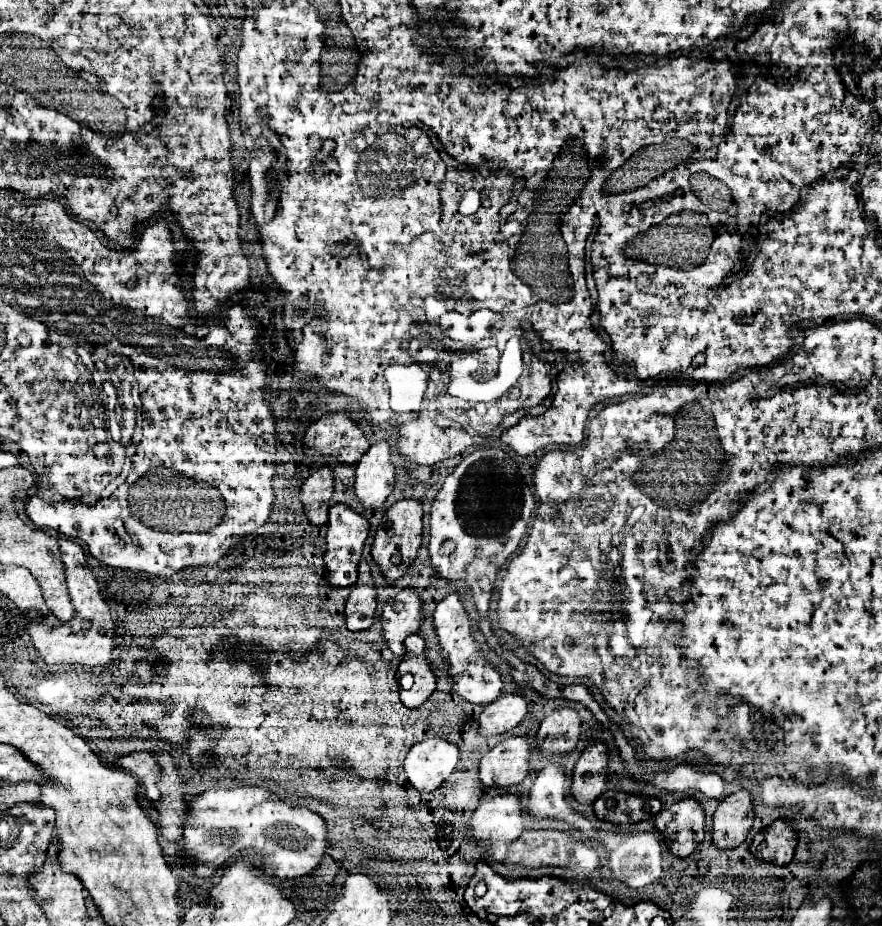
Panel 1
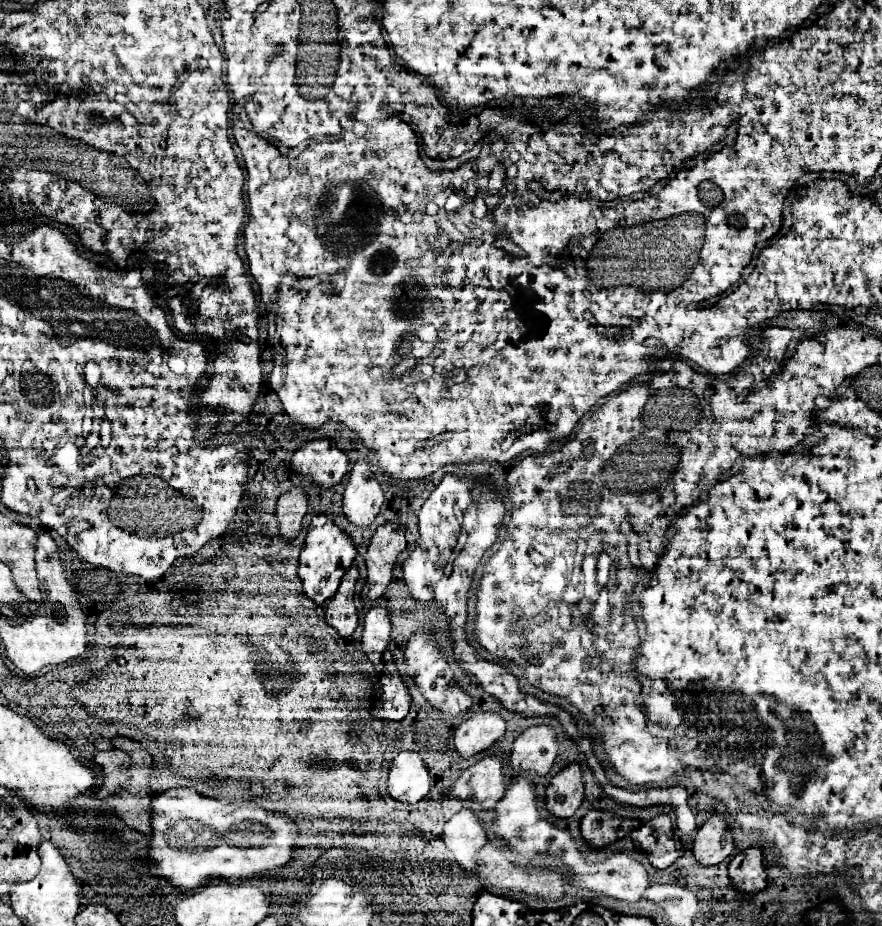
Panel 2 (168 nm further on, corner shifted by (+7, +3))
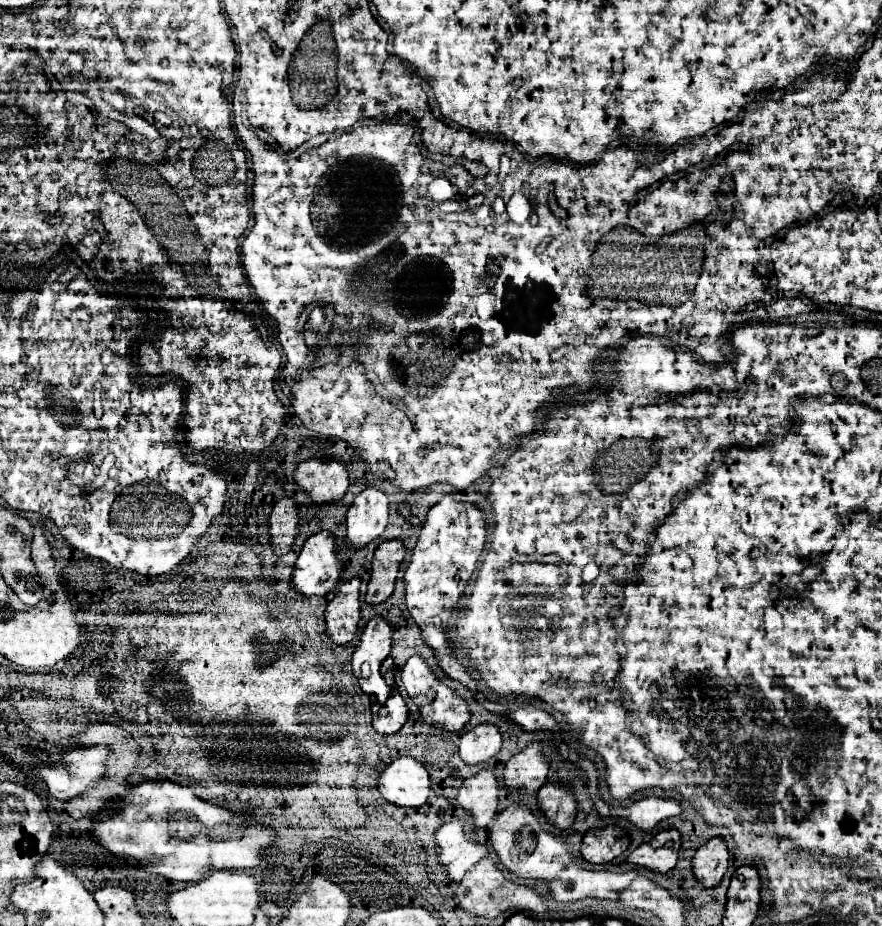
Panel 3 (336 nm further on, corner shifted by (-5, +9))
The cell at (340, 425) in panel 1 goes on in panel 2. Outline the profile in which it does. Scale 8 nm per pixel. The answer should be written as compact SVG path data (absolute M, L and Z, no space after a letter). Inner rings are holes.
M332 440L304 442L302 448L292 454L292 460L290 460L290 472L292 474L308 476L320 488L332 488L332 486L340 484L344 474L346 474L346 468L348 468L348 456L342 450L338 450Z

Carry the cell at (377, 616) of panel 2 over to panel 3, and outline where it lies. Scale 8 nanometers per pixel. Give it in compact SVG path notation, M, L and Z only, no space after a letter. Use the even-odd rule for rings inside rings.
M374 616L360 636L360 644L352 656L352 670L360 682L360 688L376 696L374 700L384 704L392 692L380 674L380 664L392 650L392 628L384 616Z

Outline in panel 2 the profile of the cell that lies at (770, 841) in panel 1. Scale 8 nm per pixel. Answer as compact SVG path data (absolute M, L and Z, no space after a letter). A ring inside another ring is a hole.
M748 848L732 858L728 864L728 876L734 888L742 894L754 894L766 888L766 868L760 848Z

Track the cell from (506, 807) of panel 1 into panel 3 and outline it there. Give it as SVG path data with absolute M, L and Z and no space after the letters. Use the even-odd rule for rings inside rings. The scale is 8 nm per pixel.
M452 818L448 824L440 826L436 844L440 846L440 862L444 864L450 882L460 882L466 870L488 854L486 844L470 838L462 818Z

